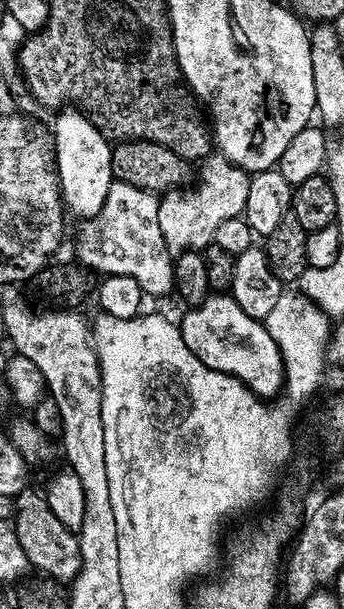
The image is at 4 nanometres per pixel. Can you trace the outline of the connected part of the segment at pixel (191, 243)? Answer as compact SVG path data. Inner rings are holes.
M211 155L201 162L198 177L202 182L195 189L175 187L159 200L160 231L164 231L164 243L171 255L190 251L202 251L213 242L216 227L224 219L244 214L244 203L248 203L250 174L228 158Z

